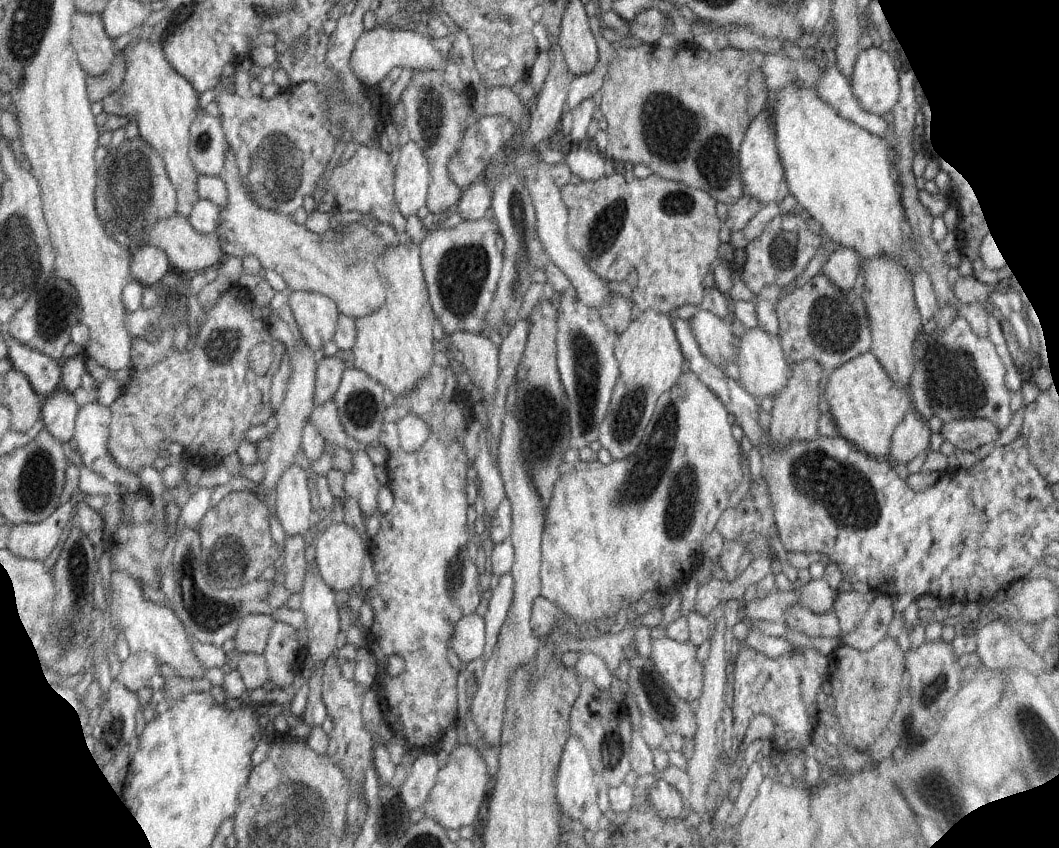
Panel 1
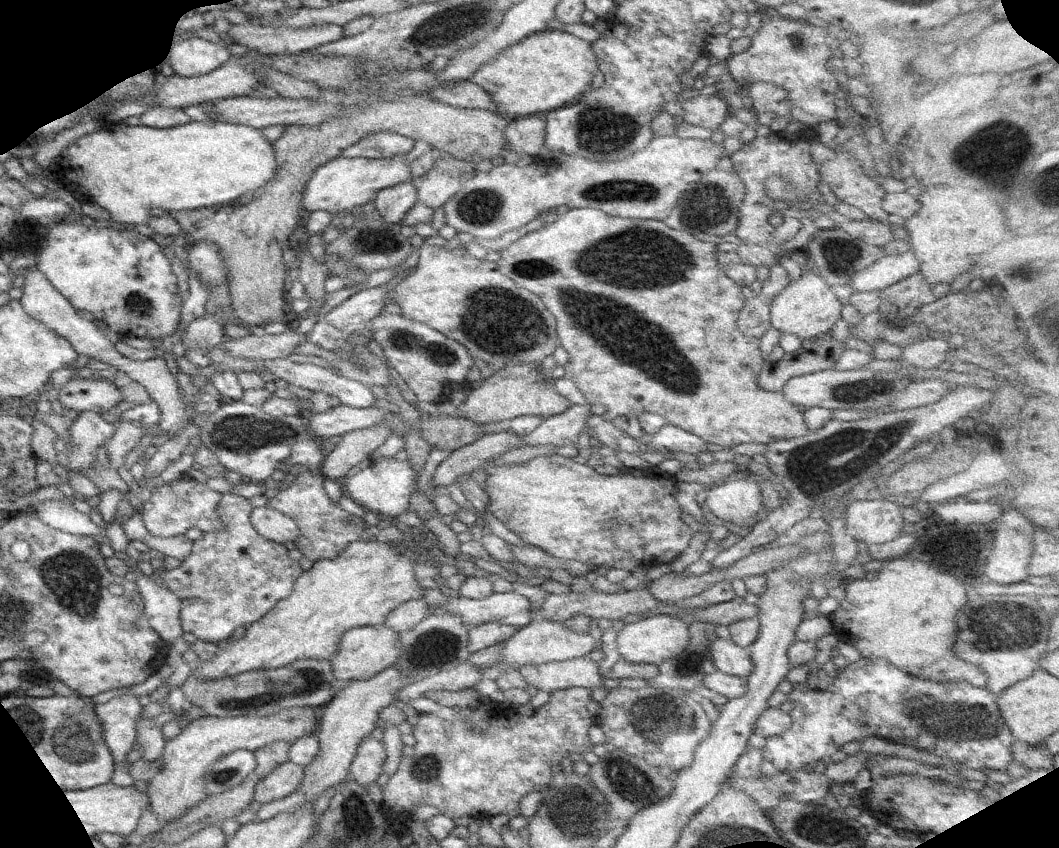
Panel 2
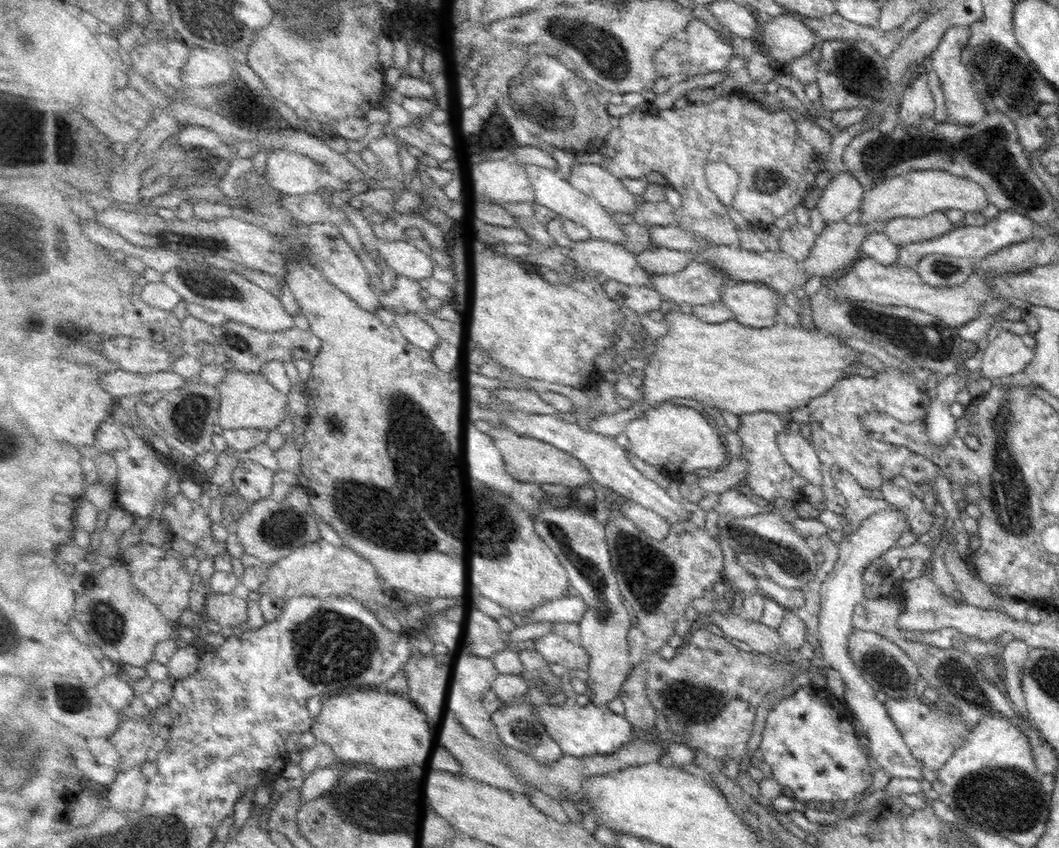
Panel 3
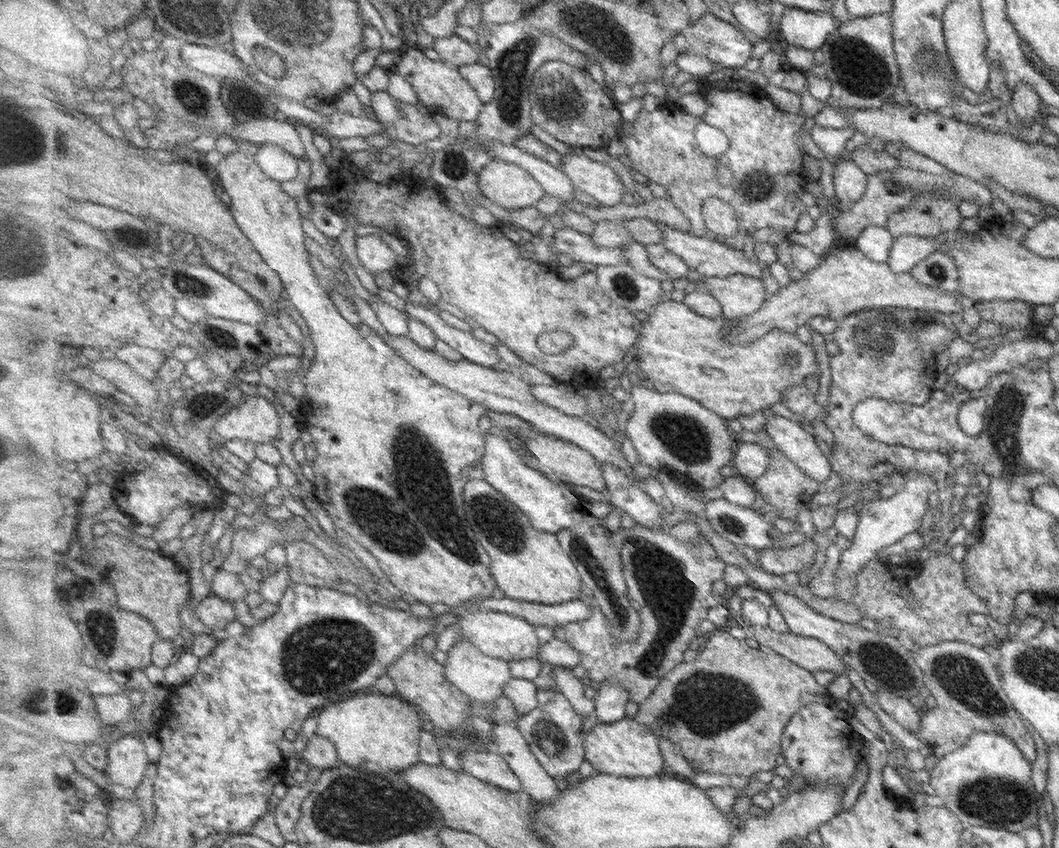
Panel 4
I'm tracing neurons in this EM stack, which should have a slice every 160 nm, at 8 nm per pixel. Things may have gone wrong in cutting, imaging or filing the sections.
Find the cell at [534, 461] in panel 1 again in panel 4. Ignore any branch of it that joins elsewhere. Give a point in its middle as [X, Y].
[561, 459]

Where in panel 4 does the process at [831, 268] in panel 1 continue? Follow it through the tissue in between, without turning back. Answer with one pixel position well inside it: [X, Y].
[486, 765]

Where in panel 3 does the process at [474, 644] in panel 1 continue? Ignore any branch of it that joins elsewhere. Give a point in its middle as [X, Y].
[407, 262]

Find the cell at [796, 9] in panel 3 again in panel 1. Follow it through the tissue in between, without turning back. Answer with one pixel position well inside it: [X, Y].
[12, 387]

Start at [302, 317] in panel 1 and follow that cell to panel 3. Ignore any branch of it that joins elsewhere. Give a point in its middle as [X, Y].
[755, 306]

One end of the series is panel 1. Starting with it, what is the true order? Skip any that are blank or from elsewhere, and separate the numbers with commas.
1, 4, 3, 2

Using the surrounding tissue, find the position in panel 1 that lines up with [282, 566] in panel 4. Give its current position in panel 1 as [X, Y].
[777, 572]

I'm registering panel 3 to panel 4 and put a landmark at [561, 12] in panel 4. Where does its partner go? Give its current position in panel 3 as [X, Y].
[551, 15]

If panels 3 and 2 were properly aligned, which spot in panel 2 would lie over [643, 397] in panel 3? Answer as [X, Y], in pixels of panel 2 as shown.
[437, 507]

